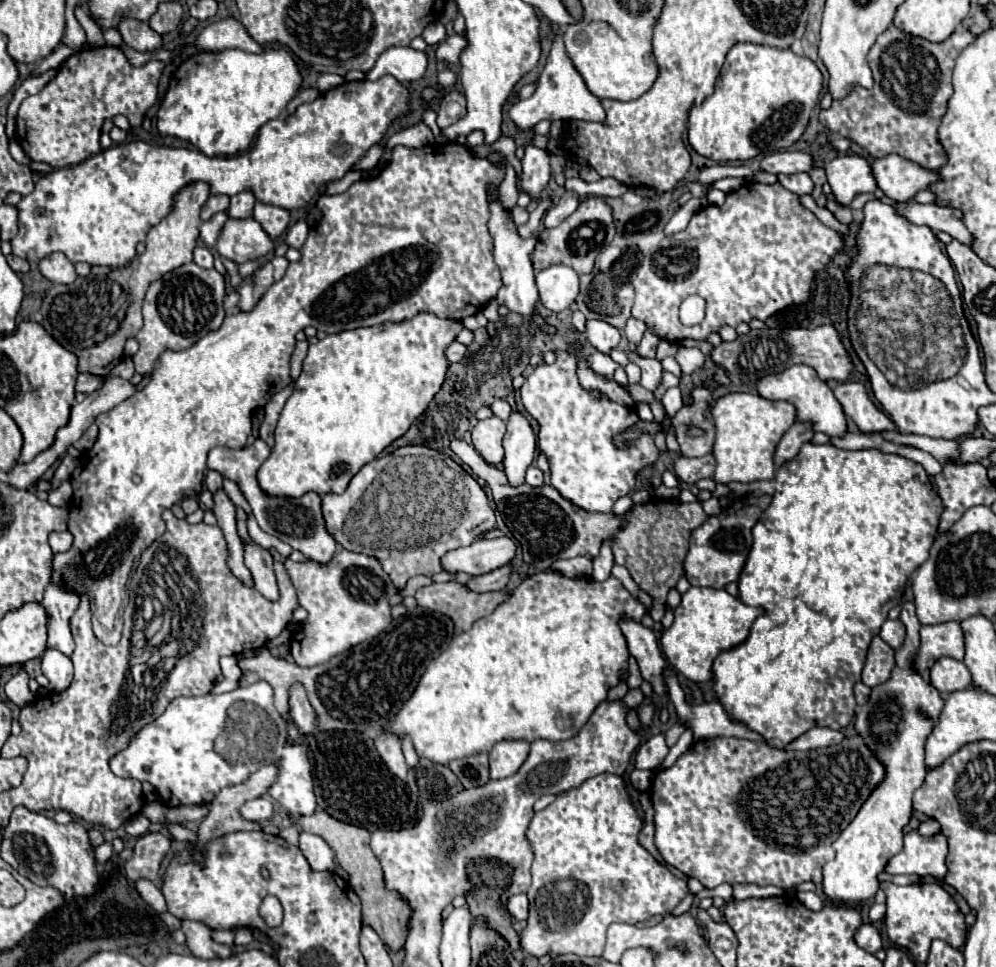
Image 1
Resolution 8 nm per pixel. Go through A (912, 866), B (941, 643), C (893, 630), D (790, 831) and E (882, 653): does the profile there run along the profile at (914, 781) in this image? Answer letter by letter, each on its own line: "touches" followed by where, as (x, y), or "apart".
A: touches (896, 853)
B: touches (915, 652)
C: touches (905, 633)
D: touches (863, 802)
E: touches (890, 673)

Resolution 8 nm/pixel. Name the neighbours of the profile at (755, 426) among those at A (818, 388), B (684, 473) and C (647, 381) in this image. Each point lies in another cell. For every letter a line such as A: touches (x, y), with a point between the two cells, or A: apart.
A: touches (780, 400)
B: touches (714, 464)
C: apart

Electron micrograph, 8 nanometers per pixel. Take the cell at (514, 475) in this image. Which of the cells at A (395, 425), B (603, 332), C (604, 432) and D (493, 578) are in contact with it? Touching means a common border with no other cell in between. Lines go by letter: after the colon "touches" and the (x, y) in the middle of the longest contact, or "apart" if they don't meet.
A: apart
B: apart
C: touches (536, 444)
D: apart

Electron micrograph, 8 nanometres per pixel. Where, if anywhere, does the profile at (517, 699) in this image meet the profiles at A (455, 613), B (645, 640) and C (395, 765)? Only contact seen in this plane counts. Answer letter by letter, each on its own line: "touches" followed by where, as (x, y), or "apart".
A: touches (483, 617)
B: touches (622, 633)
C: touches (391, 735)

